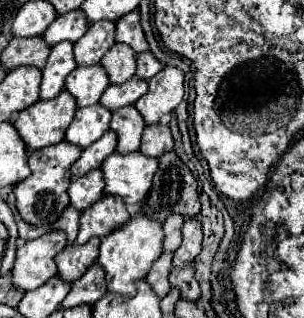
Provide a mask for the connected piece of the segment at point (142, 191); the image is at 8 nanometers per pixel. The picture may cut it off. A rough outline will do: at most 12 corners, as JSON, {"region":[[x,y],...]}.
{"region":[[113,151],[101,165],[105,193],[128,206],[148,195],[159,161]]}

